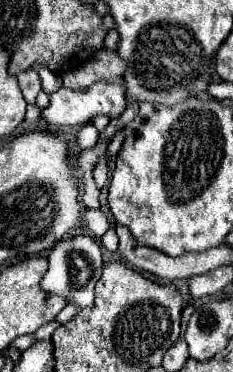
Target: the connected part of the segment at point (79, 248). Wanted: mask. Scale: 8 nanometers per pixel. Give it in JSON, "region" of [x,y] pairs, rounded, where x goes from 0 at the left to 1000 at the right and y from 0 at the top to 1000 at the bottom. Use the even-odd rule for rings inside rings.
{"region":[[[322,634],[305,645],[270,645],[236,656],[210,677],[210,726],[193,731],[176,769],[210,790],[253,790],[288,801],[296,812],[339,817],[348,828],[391,828],[399,823],[399,774],[416,753],[433,747],[433,667],[425,651],[399,645],[391,634]]]}

